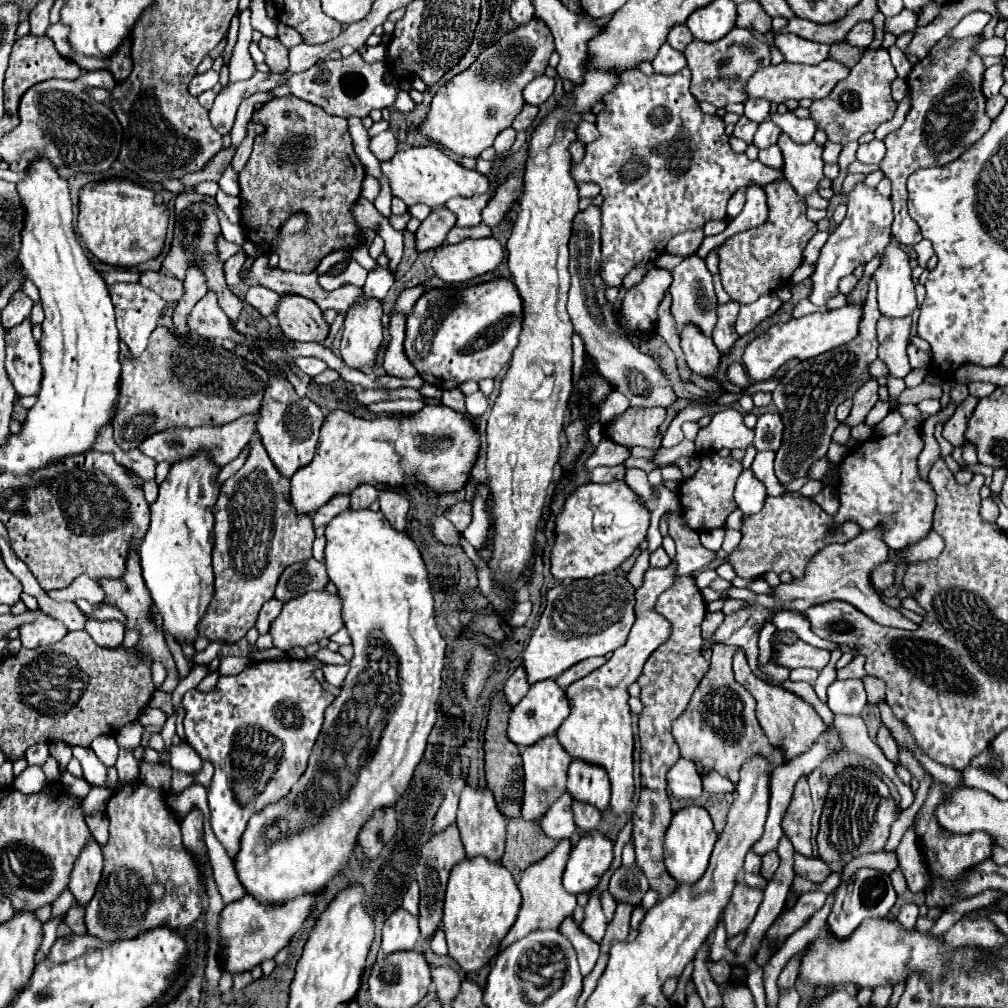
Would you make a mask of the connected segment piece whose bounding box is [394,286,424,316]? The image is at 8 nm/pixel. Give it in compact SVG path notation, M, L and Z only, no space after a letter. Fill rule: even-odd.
M424 286L406 288L406 290L398 296L398 300L396 300L396 304L394 304L394 312L400 312L400 314L408 316L410 310L412 310L412 306L416 304L416 300L418 300L422 294L424 294Z

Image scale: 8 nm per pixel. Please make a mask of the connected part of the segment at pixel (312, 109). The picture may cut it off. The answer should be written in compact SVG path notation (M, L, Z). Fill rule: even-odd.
M274 98L262 104L252 118L266 130L256 136L254 150L240 172L246 240L268 252L276 250L282 270L304 274L316 270L320 260L330 252L356 248L362 238L352 216L352 206L360 198L366 172L354 152L346 120L324 114L320 106L300 98ZM296 210L304 210L310 216L306 230L290 238L278 238L284 220Z

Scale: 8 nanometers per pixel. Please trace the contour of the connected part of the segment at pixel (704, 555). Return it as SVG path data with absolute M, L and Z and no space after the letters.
M672 512L668 518L670 536L676 542L676 562L678 562L678 576L696 574L702 568L708 568L716 560L716 552L702 546L698 532L688 530L682 526L678 512Z

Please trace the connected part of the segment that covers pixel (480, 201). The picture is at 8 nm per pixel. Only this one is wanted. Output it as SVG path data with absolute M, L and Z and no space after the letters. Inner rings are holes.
M488 192L488 194L476 194L474 198L454 198L452 202L446 204L446 208L456 214L458 218L456 226L460 228L478 226L482 222L482 210L486 208L490 196L492 194Z

